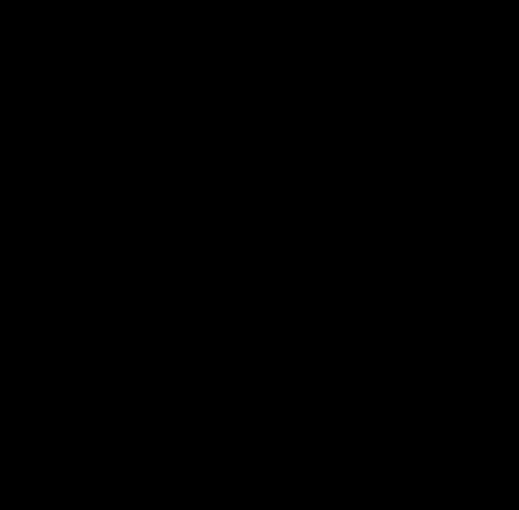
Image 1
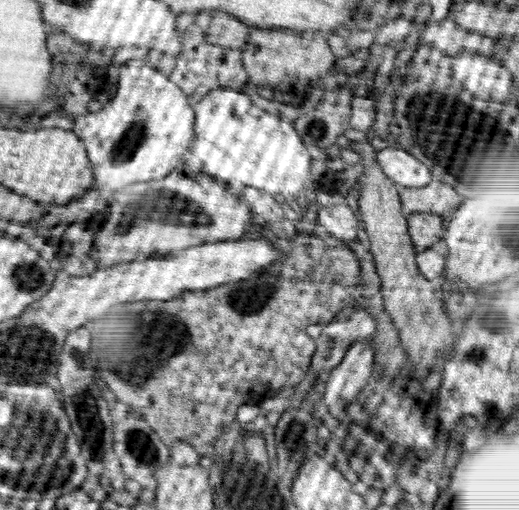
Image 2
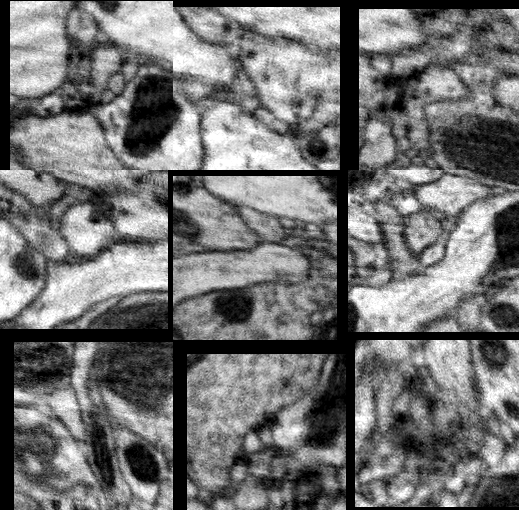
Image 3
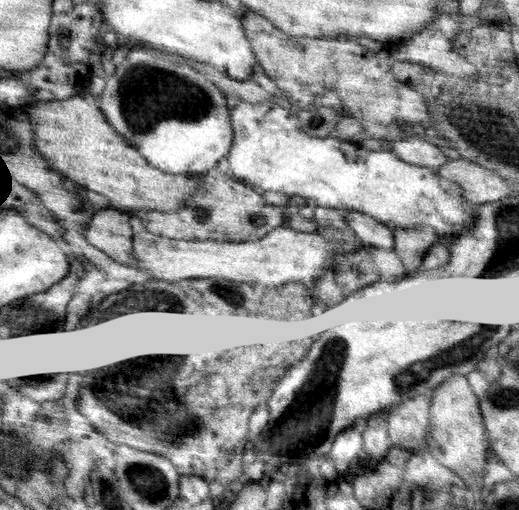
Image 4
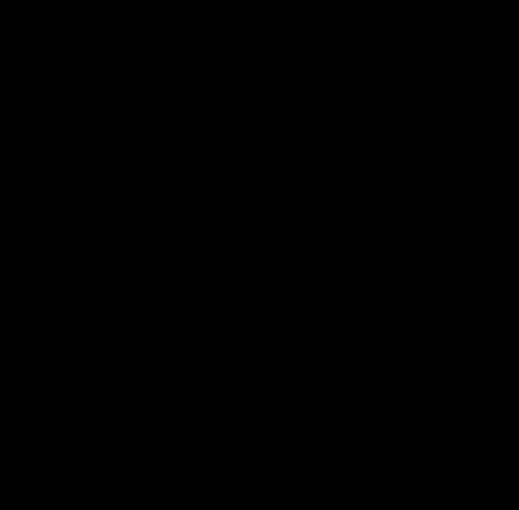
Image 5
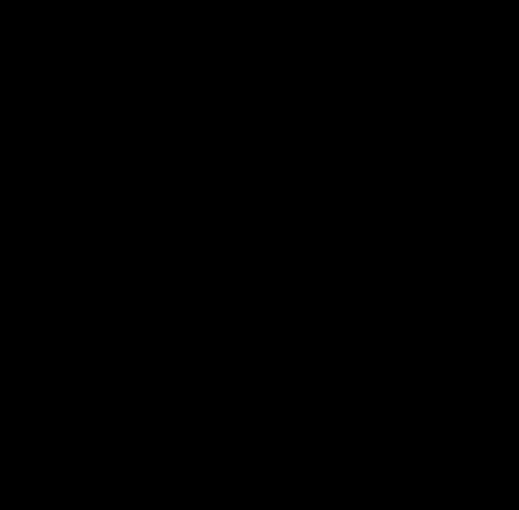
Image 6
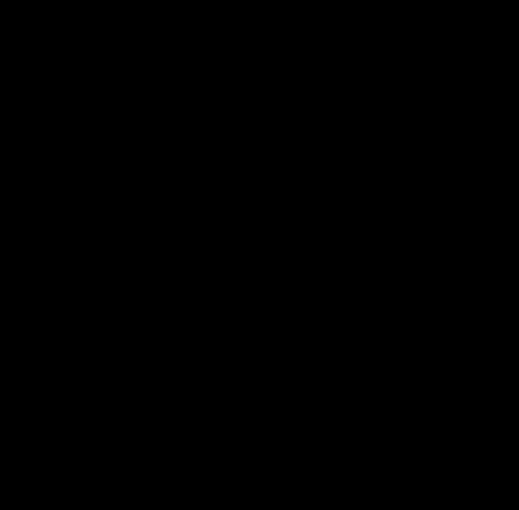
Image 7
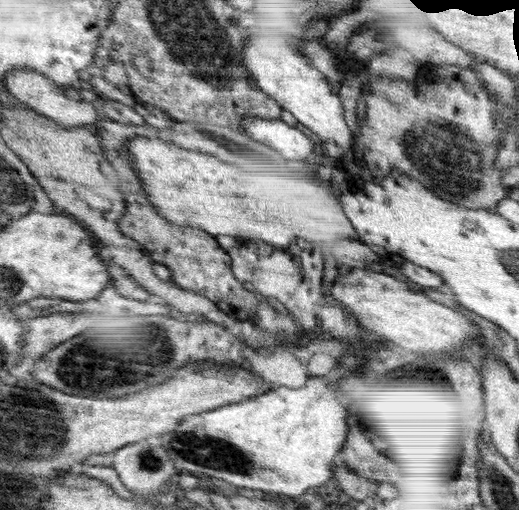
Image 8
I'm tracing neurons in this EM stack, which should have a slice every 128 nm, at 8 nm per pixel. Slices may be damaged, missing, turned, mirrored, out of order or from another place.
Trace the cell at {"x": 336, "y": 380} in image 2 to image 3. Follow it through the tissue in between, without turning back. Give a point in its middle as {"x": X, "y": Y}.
{"x": 361, "y": 422}

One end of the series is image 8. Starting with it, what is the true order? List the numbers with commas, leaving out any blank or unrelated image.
8, 4, 3, 2

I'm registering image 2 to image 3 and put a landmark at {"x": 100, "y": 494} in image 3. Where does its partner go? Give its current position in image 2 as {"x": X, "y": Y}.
{"x": 96, "y": 490}

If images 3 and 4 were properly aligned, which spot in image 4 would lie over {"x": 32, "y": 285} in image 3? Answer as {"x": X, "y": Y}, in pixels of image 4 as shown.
{"x": 48, "y": 266}

